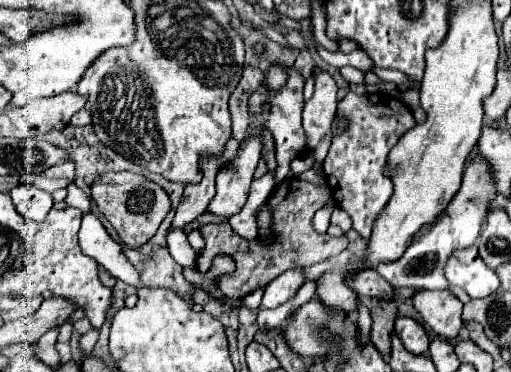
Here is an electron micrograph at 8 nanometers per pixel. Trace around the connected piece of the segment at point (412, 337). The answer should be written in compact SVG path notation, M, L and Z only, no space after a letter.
M399 316L395 320L395 334L401 338L403 346L413 354L425 354L429 350L429 336L425 328L413 318Z

